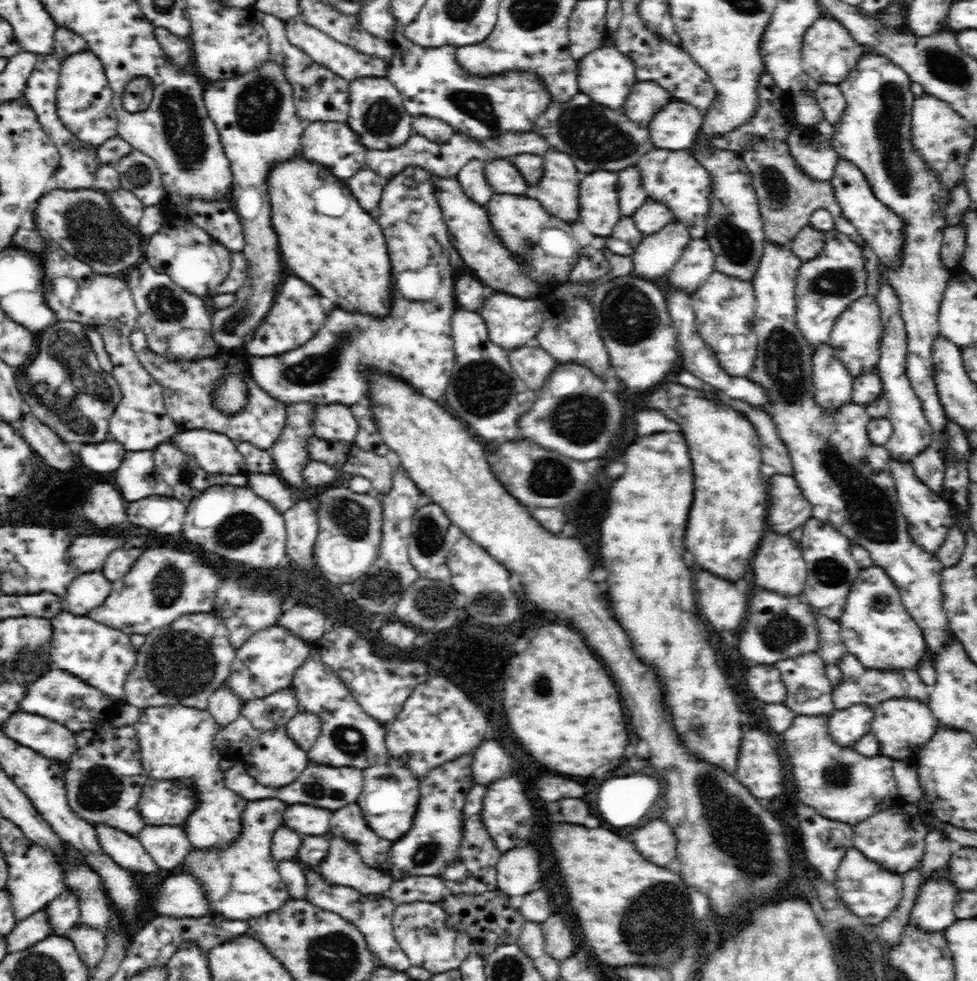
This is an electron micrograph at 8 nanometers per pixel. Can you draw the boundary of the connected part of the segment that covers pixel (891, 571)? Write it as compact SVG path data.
M766 241L761 263L758 263L757 272L750 280L757 300L753 324L758 346L754 369L750 370L747 377L762 386L767 394L767 412L774 421L782 442L786 443L797 485L806 500L814 504L814 516L818 516L818 520L828 521L838 532L847 536L852 544L862 545L869 552L873 565L884 569L891 577L900 592L904 608L918 623L919 630L922 630L927 654L934 658L945 648L945 636L948 635L949 628L941 593L941 572L944 565L936 555L926 552L909 536L895 482L891 478L888 465L890 456L884 446L875 445L867 435L870 416L865 407L850 402L842 408L826 409L816 403L811 377L814 350L811 350L796 323L794 279L801 263L787 247L776 247L774 243Z

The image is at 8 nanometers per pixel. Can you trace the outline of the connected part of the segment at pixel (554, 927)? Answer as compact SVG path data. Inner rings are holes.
M552 916L541 923L544 932L544 949L549 956L558 961L570 958L574 954L574 938L560 916Z

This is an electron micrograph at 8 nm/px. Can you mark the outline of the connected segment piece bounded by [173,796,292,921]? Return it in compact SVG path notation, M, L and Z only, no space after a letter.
M276 796L249 801L246 805L246 832L242 832L242 840L236 840L233 845L225 849L217 847L204 851L192 847L186 854L186 858L176 866L174 873L189 874L195 878L205 900L208 900L207 907L210 914L220 914L230 920L245 921L255 916L265 915L267 912L280 910L286 901L292 899L292 895L281 880L277 862L274 862L273 854L270 854L271 840L275 830L281 826L281 816L286 805L288 804L278 800Z

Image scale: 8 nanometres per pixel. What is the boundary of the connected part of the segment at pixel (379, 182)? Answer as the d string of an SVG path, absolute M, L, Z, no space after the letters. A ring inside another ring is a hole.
M364 168L351 176L348 184L354 196L358 196L362 208L370 208L374 212L378 210L383 188L388 182L386 177L378 176L373 170Z

